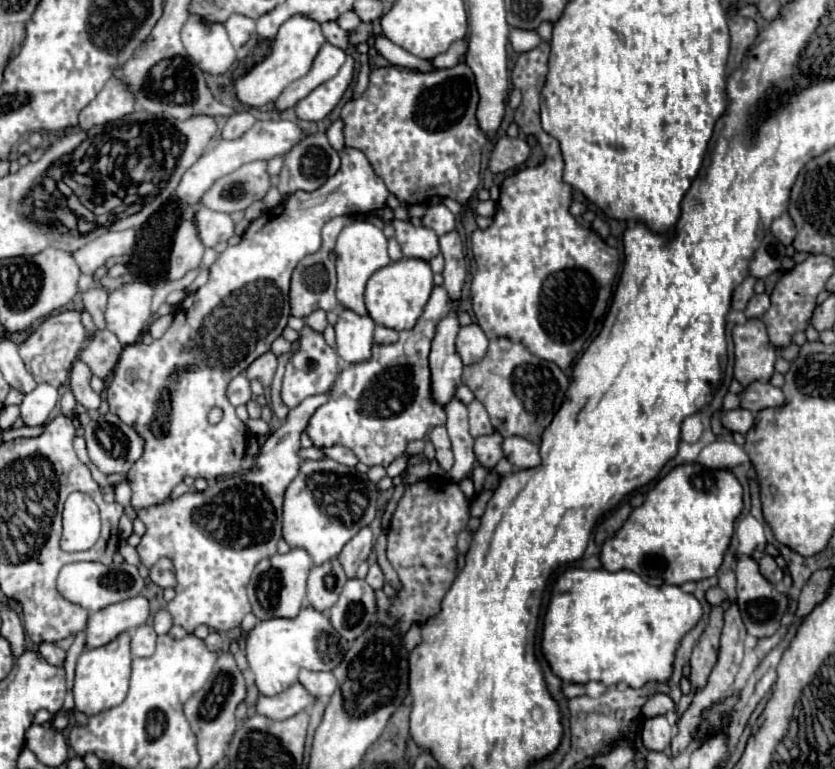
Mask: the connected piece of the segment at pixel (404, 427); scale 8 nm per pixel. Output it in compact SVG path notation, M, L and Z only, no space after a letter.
M435 287L417 325L401 331L397 343L373 345L371 359L343 365L329 401L309 419L307 435L315 447L339 443L353 449L359 461L369 467L389 467L391 461L407 451L409 443L425 439L433 427L445 425L445 407L431 393L429 349L435 337L435 325L447 311L449 295L443 287Z

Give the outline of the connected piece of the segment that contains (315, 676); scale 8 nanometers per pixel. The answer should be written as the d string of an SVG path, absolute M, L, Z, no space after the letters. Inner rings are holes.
M303 669L299 673L299 683L317 699L329 699L337 687L333 673L315 673L309 669Z

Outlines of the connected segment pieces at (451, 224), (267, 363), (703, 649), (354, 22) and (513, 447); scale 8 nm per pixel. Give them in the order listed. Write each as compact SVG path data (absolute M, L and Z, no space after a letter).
M443 203L429 205L427 213L421 217L421 223L433 229L437 235L445 235L455 229L455 215Z
M267 351L259 359L255 359L245 373L247 373L247 379L257 379L267 389L273 381L275 369L277 369L277 357L271 351Z
M713 607L709 613L709 623L705 631L701 633L697 645L693 647L691 655L691 685L695 689L701 689L717 661L717 649L719 649L719 635L723 627L723 609Z
M347 11L347 13L343 13L343 15L337 17L337 23L339 23L341 29L353 31L353 29L357 29L357 25L359 25L361 21L359 21L359 17L357 17L353 11Z
M507 437L501 447L503 447L503 455L515 469L531 469L541 463L539 447L523 437Z

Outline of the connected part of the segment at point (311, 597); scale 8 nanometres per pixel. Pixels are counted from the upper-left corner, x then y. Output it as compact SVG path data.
M337 557L323 565L315 565L307 579L307 603L317 611L331 609L341 595L345 581L347 575Z

